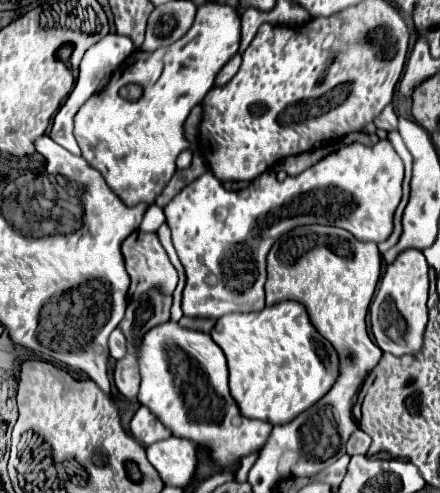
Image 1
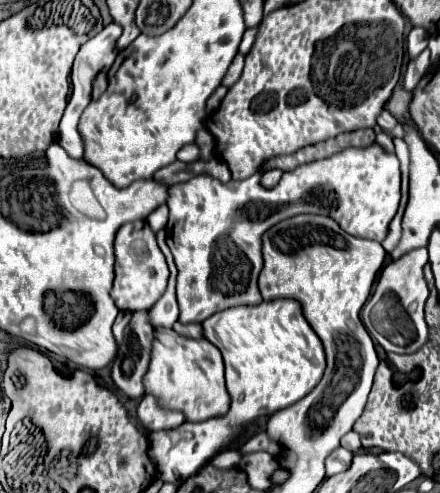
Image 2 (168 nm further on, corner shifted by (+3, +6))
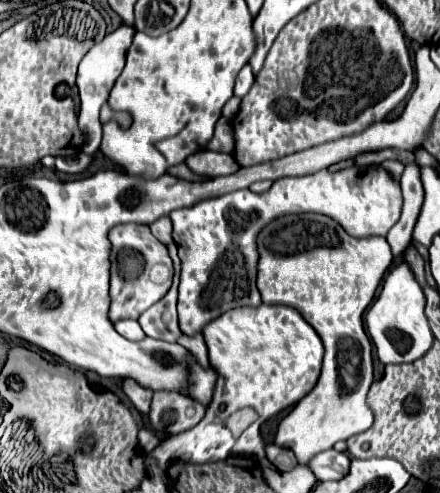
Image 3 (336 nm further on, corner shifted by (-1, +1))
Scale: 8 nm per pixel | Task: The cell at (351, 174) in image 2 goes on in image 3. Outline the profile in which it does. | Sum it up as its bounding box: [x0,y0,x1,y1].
[170,165,402,335]

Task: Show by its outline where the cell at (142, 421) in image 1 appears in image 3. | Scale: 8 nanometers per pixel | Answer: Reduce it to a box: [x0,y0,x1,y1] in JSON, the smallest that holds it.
[150,391,206,435]

